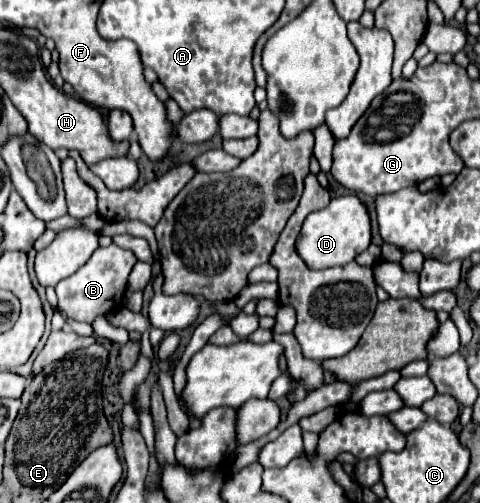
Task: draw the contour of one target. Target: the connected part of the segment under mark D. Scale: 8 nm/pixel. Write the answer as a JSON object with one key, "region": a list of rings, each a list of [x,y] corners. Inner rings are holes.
{"region":[[[346,194],[332,198],[332,202],[324,210],[312,212],[306,218],[298,236],[298,252],[300,256],[304,256],[310,268],[332,268],[352,262],[360,252],[364,252],[370,246],[370,238],[372,232],[366,204],[358,196]]]}

